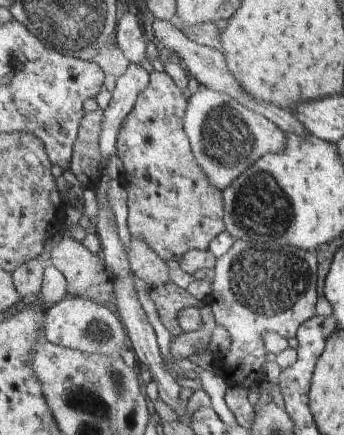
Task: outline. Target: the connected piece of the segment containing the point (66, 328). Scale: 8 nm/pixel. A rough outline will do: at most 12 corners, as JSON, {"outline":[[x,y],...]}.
{"outline":[[65,295],[47,308],[45,340],[119,355],[124,324],[104,304]]}

